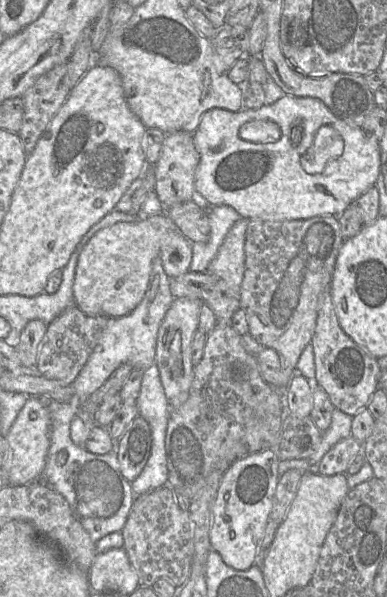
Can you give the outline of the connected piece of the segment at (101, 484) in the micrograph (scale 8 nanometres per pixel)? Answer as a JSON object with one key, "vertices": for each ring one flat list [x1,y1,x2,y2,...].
{"vertices":[[75,393,68,402,53,400,47,408,51,417,50,445,42,478,67,500,74,517,96,544,102,537,122,531,136,497,131,483,120,471,117,442,114,441,112,451,93,454,72,441,71,422,76,415,82,413,84,401]]}

